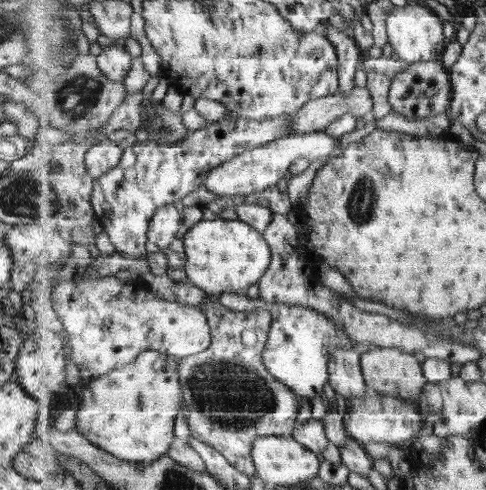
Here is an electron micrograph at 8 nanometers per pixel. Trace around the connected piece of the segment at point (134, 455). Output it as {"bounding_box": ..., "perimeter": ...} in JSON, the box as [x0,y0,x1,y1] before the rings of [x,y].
{"bounding_box":[66,350,185,465],"perimeter":[[[157,350],[142,352],[135,362],[119,366],[109,374],[93,377],[87,389],[82,390],[79,409],[69,414],[66,422],[85,435],[93,444],[121,460],[128,460],[136,465],[159,460],[168,454],[174,443],[176,420],[183,414],[183,407],[185,407],[178,367],[178,359],[170,354]]]}

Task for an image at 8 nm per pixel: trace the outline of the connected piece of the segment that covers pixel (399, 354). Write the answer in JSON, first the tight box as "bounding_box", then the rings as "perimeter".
{"bounding_box":[362,347,428,399],"perimeter":[[[376,347],[362,353],[362,371],[372,392],[401,399],[419,399],[428,383],[424,367],[412,354],[400,348]]]}

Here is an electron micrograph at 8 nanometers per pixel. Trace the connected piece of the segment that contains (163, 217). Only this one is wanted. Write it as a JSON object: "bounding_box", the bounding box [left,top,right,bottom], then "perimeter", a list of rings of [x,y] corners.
{"bounding_box":[148,205,182,250],"perimeter":[[[173,205],[159,207],[153,219],[151,219],[148,240],[154,243],[160,250],[172,246],[177,238],[177,233],[182,225],[182,214]]]}

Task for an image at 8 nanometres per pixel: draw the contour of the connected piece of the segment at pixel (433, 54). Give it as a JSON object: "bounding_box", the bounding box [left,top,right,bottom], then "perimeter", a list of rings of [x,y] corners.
{"bounding_box":[386,3,446,63],"perimeter":[[[407,3],[404,7],[395,6],[386,19],[388,42],[399,56],[399,60],[405,63],[439,60],[446,50],[445,30],[443,30],[442,18],[428,6],[422,3]]]}

